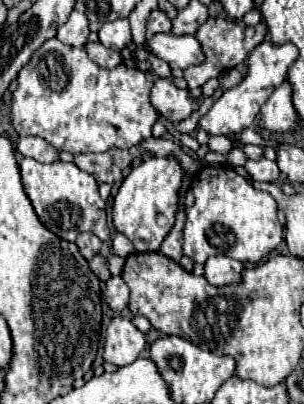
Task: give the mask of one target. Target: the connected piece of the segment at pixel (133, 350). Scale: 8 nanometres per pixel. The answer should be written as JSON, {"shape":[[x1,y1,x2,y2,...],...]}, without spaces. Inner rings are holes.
{"shape":[[115,317,107,327,103,359,123,367,133,363,145,347,145,335,131,323,131,319]]}

